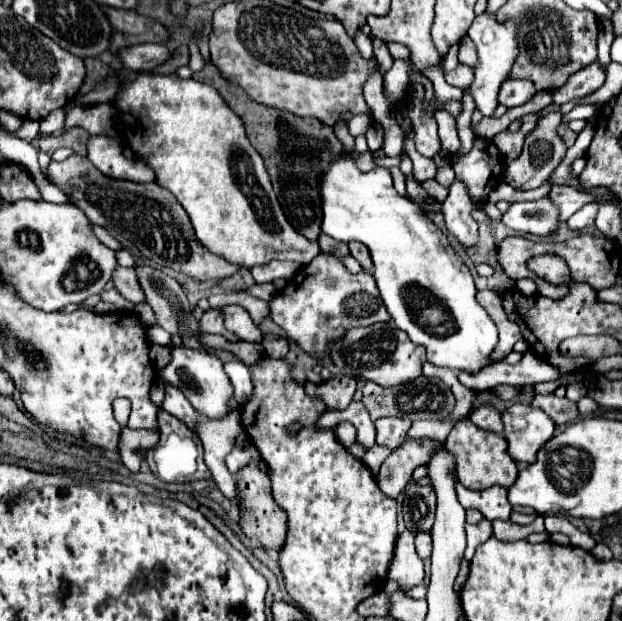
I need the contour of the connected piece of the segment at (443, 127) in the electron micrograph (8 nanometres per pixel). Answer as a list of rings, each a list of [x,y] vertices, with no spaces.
[[[445,110],[435,112],[434,116],[438,124],[438,135],[441,137],[444,150],[451,150],[451,153],[457,152],[461,143],[456,129],[455,118]]]

